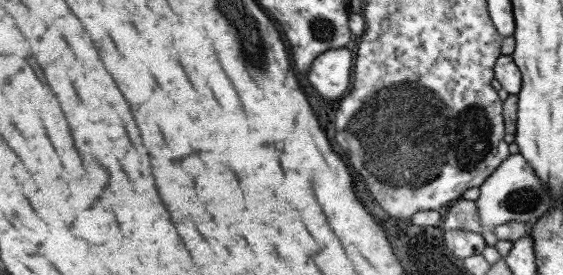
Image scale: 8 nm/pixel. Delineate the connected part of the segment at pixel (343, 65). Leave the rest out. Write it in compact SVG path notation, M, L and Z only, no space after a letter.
M340 47L320 53L313 58L307 79L313 89L327 99L339 99L349 89L349 75L351 75L351 51Z

